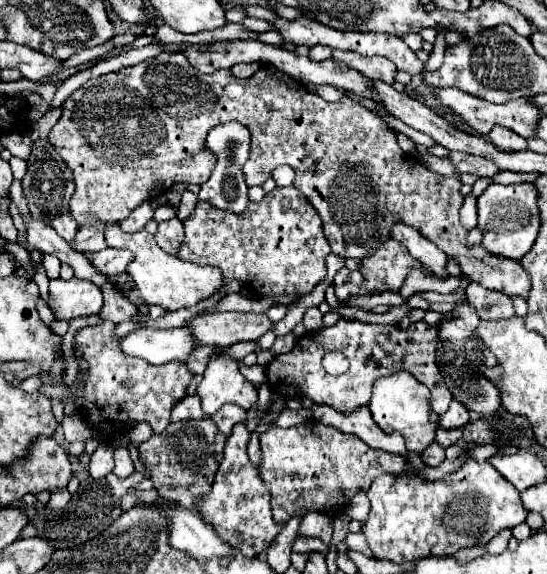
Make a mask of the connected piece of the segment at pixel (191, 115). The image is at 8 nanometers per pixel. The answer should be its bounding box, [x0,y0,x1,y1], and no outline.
[47,52,529,298]

